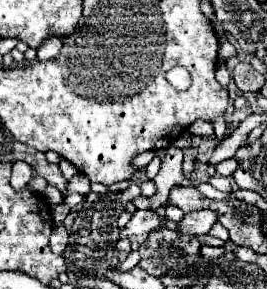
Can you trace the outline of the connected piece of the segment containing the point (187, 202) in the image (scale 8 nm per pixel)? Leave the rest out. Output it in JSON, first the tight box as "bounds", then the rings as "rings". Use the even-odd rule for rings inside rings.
{"bounds":[170,186,198,212],"rings":[[[174,186],[170,190],[170,204],[182,208],[184,212],[192,212],[194,210],[194,192],[198,192],[194,186]]]}

